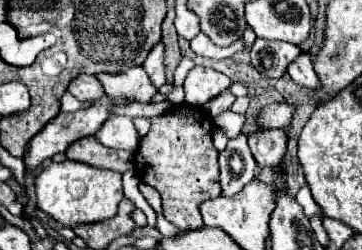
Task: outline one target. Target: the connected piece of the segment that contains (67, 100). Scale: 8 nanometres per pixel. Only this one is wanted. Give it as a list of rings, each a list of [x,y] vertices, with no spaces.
[[[65,93],[63,97],[61,97],[61,111],[67,111],[67,113],[71,113],[71,111],[77,111],[77,109],[85,109],[85,107],[89,107],[87,103],[79,103],[73,95],[69,95],[69,93]]]

